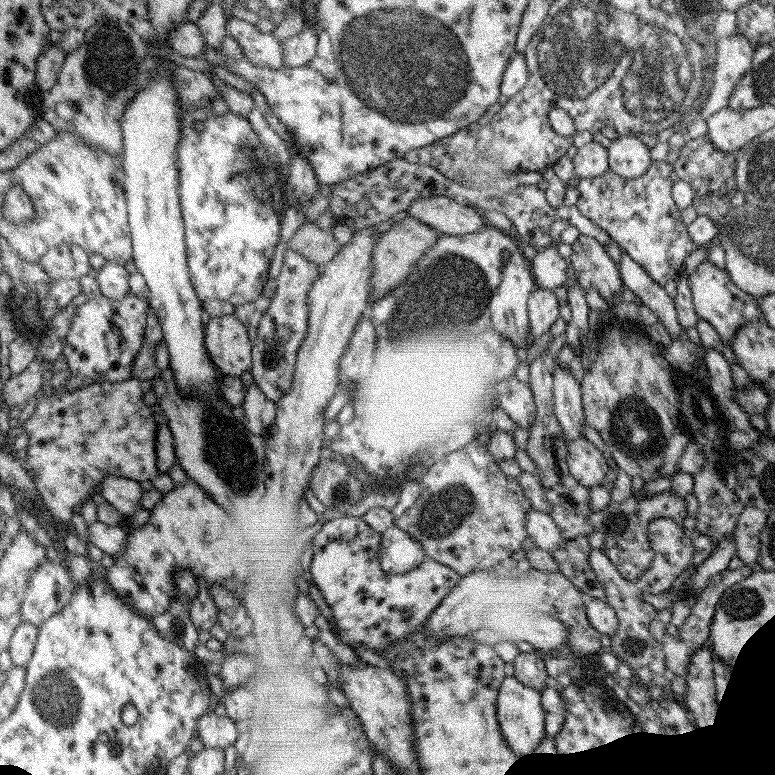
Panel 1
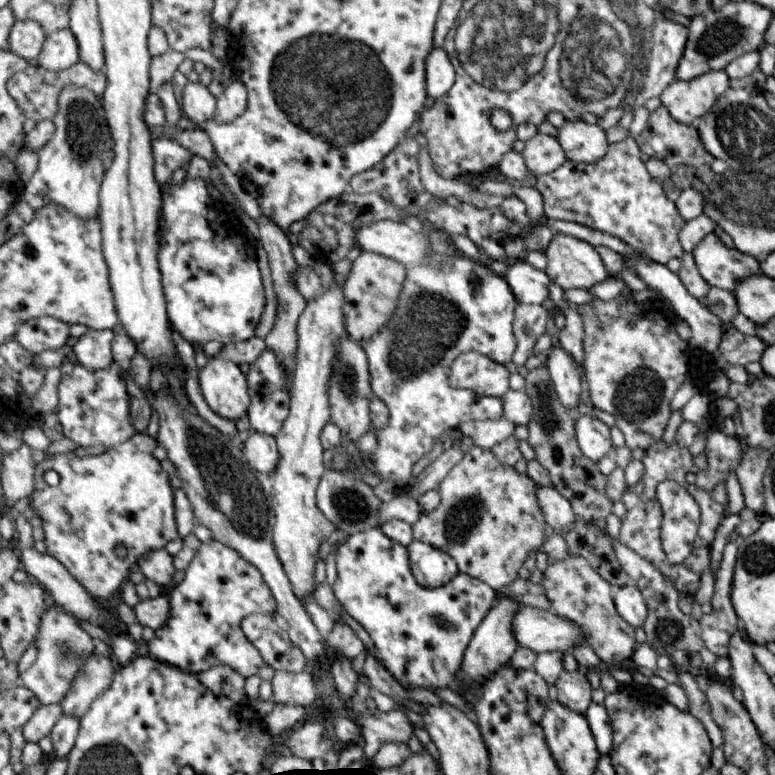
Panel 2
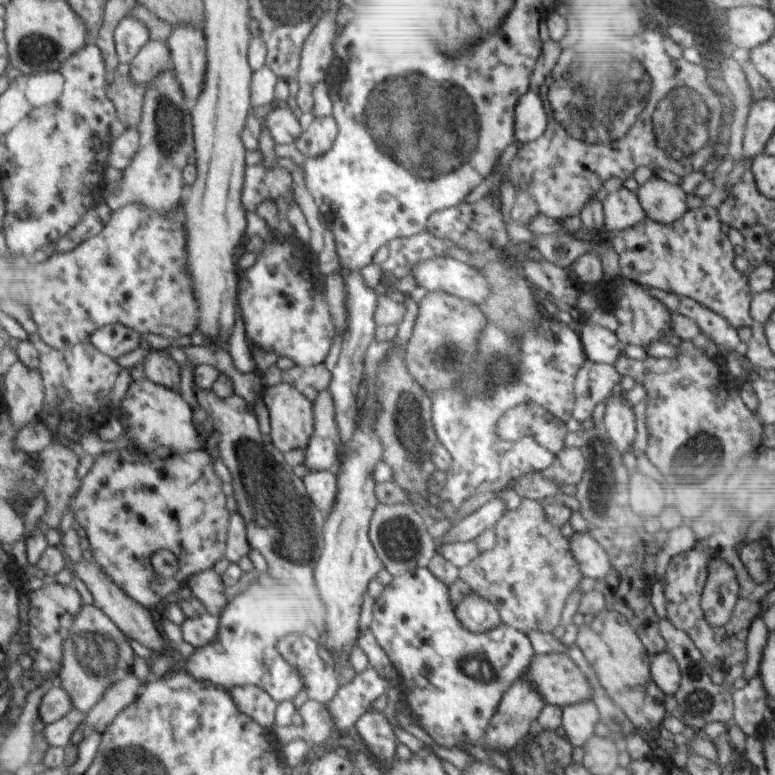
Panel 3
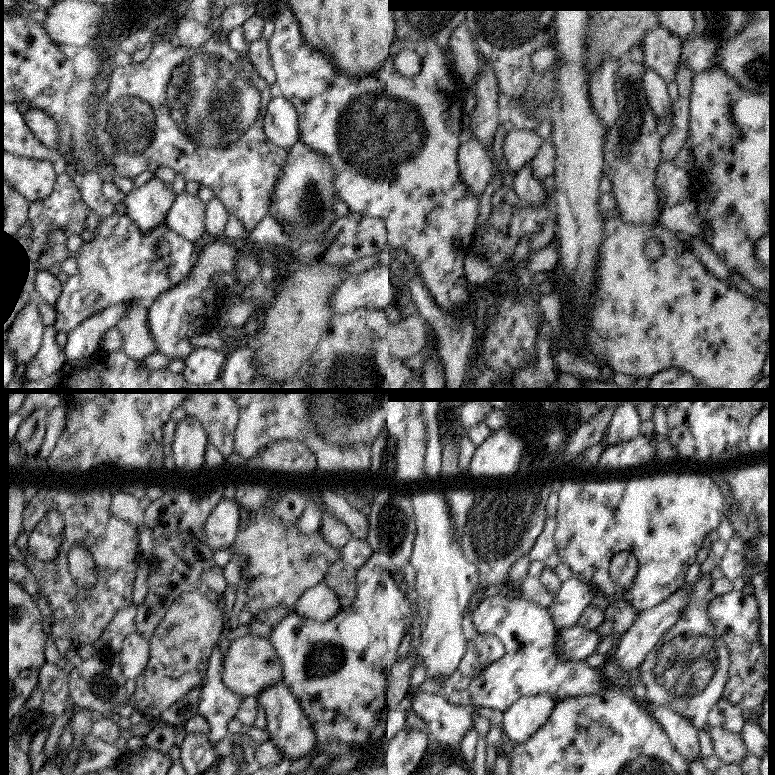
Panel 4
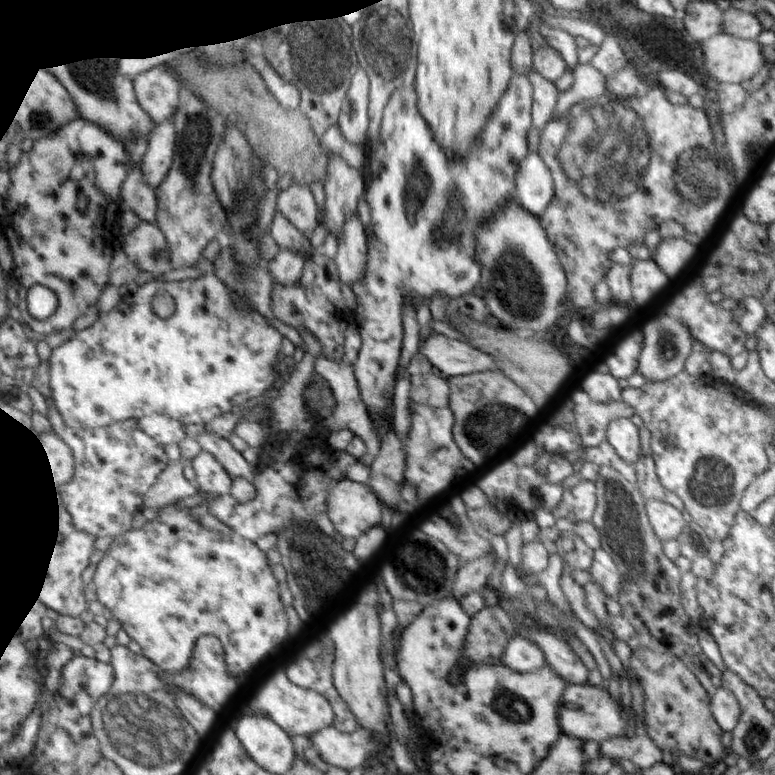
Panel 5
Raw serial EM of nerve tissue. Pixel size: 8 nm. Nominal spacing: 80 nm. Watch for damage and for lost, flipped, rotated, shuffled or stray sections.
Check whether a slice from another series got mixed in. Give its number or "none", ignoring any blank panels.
none

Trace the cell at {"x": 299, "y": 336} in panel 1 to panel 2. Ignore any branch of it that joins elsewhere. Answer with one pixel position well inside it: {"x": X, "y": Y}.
{"x": 271, "y": 406}

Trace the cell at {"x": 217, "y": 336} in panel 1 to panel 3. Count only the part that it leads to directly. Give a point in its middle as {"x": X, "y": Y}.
{"x": 292, "y": 415}

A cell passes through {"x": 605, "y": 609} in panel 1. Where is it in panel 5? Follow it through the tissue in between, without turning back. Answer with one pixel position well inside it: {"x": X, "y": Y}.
{"x": 725, "y": 706}

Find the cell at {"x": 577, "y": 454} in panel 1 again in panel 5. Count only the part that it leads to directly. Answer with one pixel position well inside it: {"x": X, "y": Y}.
{"x": 665, "y": 519}

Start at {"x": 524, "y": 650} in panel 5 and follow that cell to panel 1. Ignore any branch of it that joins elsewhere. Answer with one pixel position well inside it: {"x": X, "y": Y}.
{"x": 400, "y": 555}

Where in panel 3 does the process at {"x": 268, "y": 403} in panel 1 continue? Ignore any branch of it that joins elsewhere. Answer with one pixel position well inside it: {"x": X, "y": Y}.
{"x": 323, "y": 486}

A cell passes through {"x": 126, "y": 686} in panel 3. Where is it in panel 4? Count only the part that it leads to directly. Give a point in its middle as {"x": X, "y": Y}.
{"x": 680, "y": 734}

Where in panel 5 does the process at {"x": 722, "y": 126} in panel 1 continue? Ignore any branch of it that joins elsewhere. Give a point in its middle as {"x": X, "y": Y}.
{"x": 765, "y": 198}

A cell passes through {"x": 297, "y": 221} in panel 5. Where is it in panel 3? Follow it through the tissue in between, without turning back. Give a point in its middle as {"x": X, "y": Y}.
{"x": 285, "y": 126}

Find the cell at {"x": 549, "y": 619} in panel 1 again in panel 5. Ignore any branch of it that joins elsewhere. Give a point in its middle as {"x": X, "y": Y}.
{"x": 588, "y": 713}

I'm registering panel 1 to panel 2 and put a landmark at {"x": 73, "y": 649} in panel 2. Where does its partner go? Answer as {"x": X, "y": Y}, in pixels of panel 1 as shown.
{"x": 37, "y": 564}

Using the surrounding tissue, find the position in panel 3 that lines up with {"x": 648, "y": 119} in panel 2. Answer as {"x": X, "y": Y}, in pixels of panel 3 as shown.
{"x": 731, "y": 188}

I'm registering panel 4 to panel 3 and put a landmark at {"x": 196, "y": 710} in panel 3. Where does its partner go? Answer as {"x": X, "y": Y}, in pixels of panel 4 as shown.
{"x": 590, "y": 721}

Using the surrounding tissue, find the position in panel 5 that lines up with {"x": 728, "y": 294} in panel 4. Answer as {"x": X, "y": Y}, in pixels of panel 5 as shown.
{"x": 84, "y": 340}

